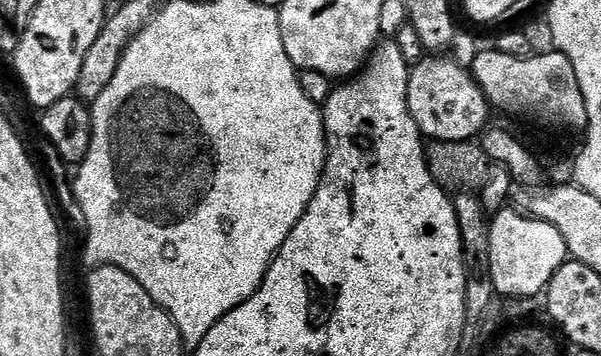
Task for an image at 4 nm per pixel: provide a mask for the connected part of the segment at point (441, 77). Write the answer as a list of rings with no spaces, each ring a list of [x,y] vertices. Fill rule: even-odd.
[[[428,55],[418,64],[411,66],[408,75],[408,106],[421,134],[432,141],[470,141],[479,138],[490,125],[490,104],[482,87],[465,66],[463,69],[458,62],[451,61],[448,55]]]

